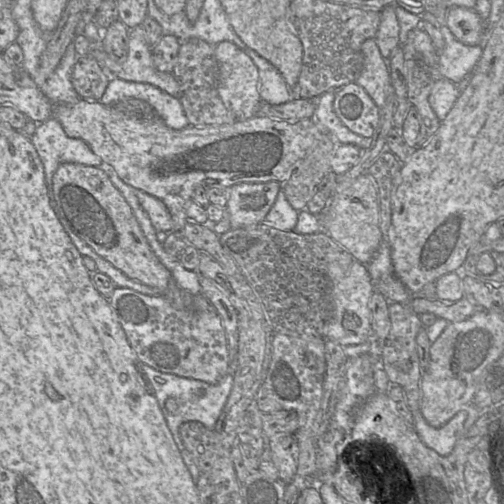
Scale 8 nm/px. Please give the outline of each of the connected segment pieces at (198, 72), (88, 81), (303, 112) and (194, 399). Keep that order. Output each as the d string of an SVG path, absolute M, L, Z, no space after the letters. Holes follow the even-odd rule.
M190 38L181 42L172 74L180 87L179 100L189 120L189 125L223 125L232 124L237 120L235 115L226 108L218 94L218 63L215 58L215 46L198 38Z
M78 57L72 70L72 83L80 98L99 101L110 80L111 76L94 57Z
M294 97L290 101L272 105L263 102L260 98L260 105L257 109L259 115L267 116L277 120L301 120L313 119L316 111L316 100Z
M138 362L138 368L150 383L158 405L167 422L167 426L171 431L183 461L187 466L194 483L196 484L201 474L193 455L185 448L183 444L180 435L180 426L186 422L197 421L202 423L208 429L214 429L214 426L231 393L234 384L234 378L230 373L227 373L219 382L215 384L209 384L192 378L180 377L175 374L160 372L152 367L142 364L141 362ZM168 398L175 399L177 405L176 410L169 411L167 409L166 400Z

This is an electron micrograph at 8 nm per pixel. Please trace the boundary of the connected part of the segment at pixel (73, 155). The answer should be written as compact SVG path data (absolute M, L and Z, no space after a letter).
M55 119L40 124L28 120L22 130L16 131L31 137L32 144L43 164L49 191L53 176L61 164L75 163L99 167L103 163L85 141L68 136L60 122Z

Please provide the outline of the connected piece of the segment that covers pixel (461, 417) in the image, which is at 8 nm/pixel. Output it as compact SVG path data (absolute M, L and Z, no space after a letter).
M463 408L442 427L432 427L424 419L420 409L412 413L413 427L422 442L441 456L452 452L456 441L464 434L464 423L468 418L468 410Z

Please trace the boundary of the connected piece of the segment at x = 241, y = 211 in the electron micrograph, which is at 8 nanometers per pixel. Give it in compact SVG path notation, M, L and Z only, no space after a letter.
M277 181L243 182L232 186L226 206L231 230L263 223L281 187Z

